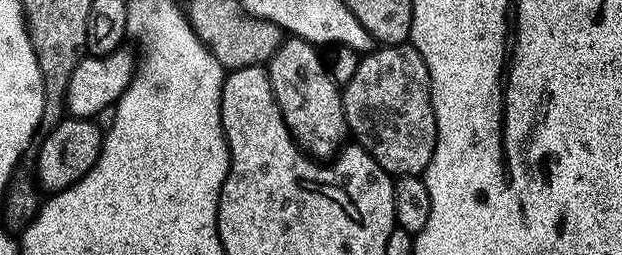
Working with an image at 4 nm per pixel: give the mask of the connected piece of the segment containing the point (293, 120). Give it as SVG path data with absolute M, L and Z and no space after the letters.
M284 37L265 69L281 116L296 144L316 160L330 160L348 141L347 117L341 88L331 79L324 59L311 45L306 38Z

